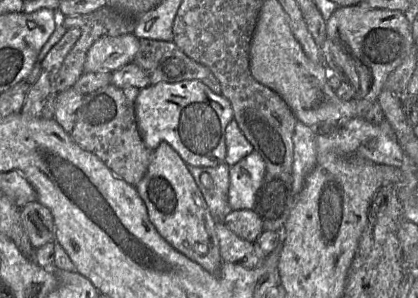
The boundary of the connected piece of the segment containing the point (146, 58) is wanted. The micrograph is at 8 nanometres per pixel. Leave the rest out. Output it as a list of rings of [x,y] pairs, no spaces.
[[[139,39],[133,62],[149,78],[150,84],[199,80],[212,92],[221,95],[221,86],[211,70],[181,51],[173,41]]]

